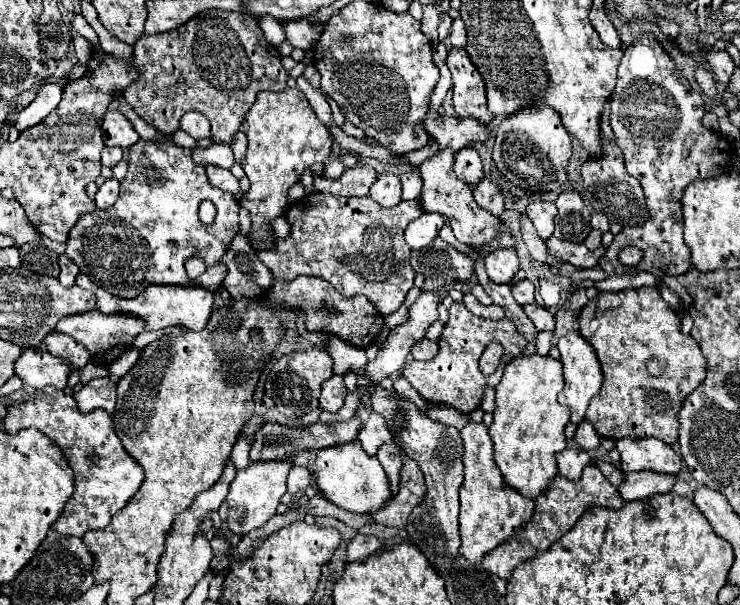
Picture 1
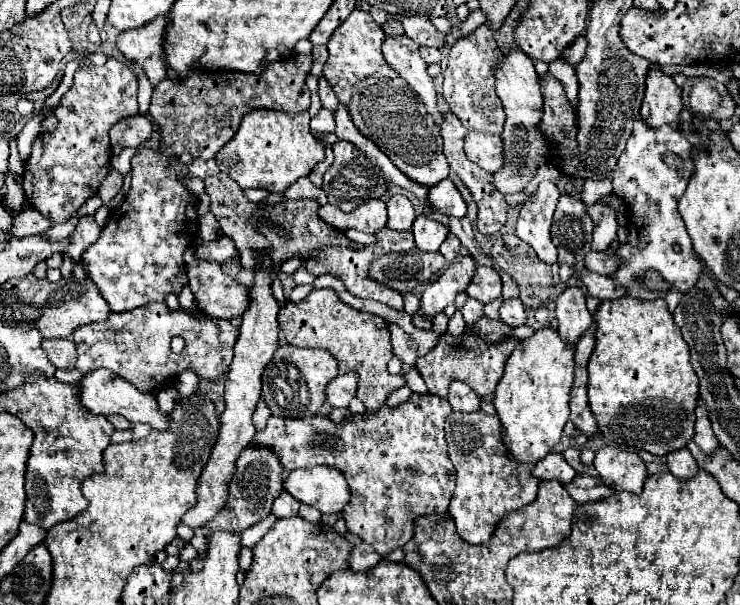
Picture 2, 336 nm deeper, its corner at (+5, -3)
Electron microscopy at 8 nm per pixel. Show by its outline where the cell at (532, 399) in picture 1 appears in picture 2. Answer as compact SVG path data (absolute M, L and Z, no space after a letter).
M540 328L532 338L522 340L512 356L506 362L504 374L494 390L492 404L496 406L496 414L502 422L502 442L506 446L506 454L524 464L536 464L546 454L550 454L552 446L560 442L564 424L568 422L568 396L574 382L574 346L566 346L554 328Z

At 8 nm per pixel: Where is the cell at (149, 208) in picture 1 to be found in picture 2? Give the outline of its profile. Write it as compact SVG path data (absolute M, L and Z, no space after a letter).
M138 148L132 158L130 176L132 184L126 200L118 208L118 220L108 220L108 224L100 232L100 238L84 250L82 260L78 262L86 270L86 276L98 286L100 294L114 312L132 310L150 302L164 302L168 294L178 296L182 288L188 286L184 252L198 236L196 196L184 186L184 180L180 180L180 176L190 176L186 164L182 164L178 158L170 160L162 150Z

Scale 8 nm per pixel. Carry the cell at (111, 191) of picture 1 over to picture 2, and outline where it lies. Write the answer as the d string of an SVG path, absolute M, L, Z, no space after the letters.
M82 216L80 220L78 220L78 226L76 226L76 230L70 234L70 244L68 244L68 250L66 250L66 254L76 262L80 256L82 256L82 250L90 244L90 242L94 242L96 238L98 238L98 234L100 234L100 226L96 224L96 220L92 218L92 216Z

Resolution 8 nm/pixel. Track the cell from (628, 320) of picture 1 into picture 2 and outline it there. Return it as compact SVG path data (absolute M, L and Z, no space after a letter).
M630 296L618 300L602 300L594 312L596 346L588 360L588 402L598 422L600 434L628 450L646 450L666 456L684 448L694 436L694 408L698 402L698 376L692 370L688 344L684 342L664 298L634 300Z

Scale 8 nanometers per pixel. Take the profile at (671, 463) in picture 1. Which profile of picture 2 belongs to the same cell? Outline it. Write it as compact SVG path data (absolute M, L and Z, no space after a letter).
M602 446L596 452L594 468L598 470L600 478L616 492L626 490L626 492L640 494L648 478L646 464L636 452L618 450L614 446Z

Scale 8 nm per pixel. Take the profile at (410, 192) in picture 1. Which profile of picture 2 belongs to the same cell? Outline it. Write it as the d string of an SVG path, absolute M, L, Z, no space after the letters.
M394 194L388 198L388 224L392 230L410 230L414 218L414 206L406 196Z

